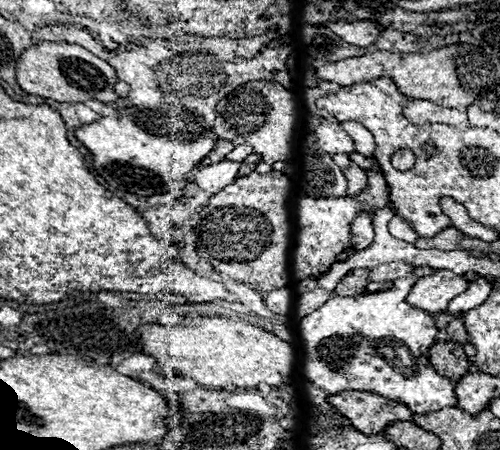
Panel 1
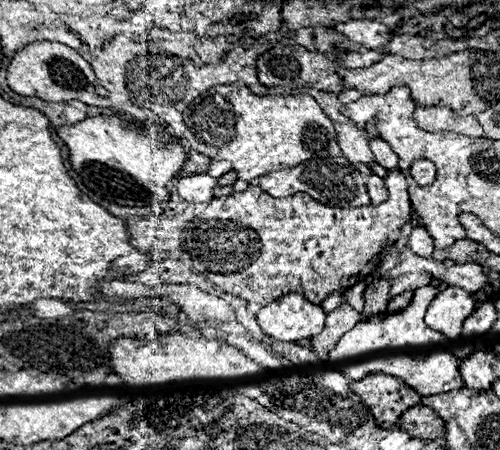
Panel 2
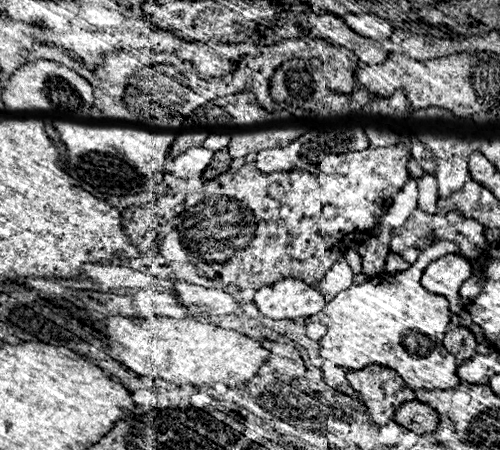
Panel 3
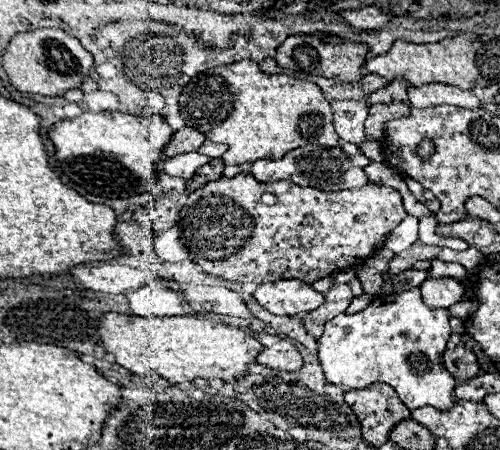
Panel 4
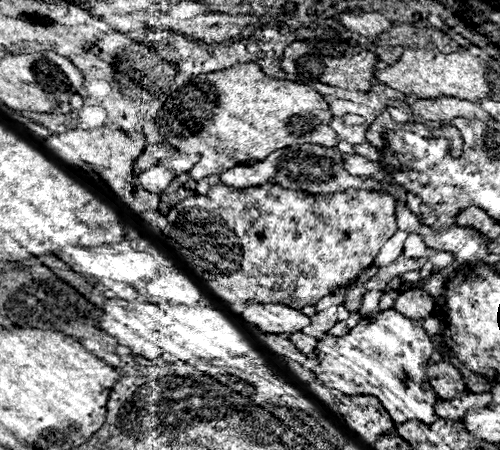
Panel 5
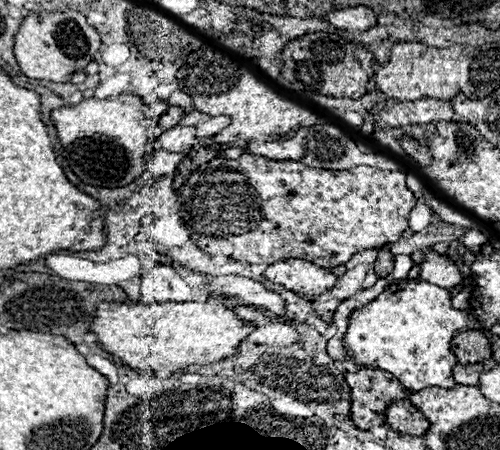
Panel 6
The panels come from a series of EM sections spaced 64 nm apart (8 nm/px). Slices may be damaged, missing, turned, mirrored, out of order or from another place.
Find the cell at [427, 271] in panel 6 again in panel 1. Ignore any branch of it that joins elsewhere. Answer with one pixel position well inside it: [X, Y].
[433, 294]

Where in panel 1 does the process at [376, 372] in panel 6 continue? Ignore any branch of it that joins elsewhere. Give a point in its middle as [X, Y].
[371, 413]

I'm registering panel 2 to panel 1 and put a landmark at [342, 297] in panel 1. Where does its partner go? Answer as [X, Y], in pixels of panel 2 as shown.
[369, 318]

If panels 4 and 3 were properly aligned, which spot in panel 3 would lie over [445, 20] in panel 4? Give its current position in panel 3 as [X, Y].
[442, 32]

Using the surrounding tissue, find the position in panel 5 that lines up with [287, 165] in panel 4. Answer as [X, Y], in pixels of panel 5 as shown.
[271, 169]

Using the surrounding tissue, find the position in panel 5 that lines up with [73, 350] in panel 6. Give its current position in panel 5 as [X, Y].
[74, 342]

